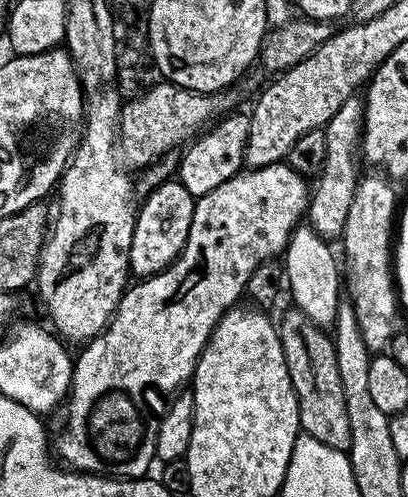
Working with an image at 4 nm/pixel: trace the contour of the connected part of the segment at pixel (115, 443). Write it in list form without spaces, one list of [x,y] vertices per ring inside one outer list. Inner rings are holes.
[[[274,162],[268,166],[257,166],[254,168],[244,169],[242,172],[234,174],[229,180],[225,180],[225,184],[220,184],[217,188],[213,188],[213,192],[209,192],[205,196],[195,199],[195,211],[193,212],[193,220],[189,224],[189,236],[185,248],[180,252],[178,258],[171,263],[167,269],[161,271],[159,274],[154,274],[153,277],[146,280],[136,281],[130,288],[126,289],[122,298],[119,300],[111,320],[102,333],[96,335],[86,343],[82,348],[83,351],[77,354],[74,359],[74,370],[72,372],[71,388],[111,388],[111,398],[113,398],[113,414],[115,416],[107,416],[101,408],[89,408],[87,414],[87,422],[83,424],[85,428],[77,428],[77,432],[73,430],[73,434],[81,434],[81,436],[91,436],[87,438],[87,444],[91,444],[91,454],[101,460],[101,468],[89,468],[86,473],[101,474],[104,476],[114,476],[124,480],[133,478],[142,478],[148,473],[147,469],[151,466],[151,461],[156,461],[157,438],[160,419],[163,417],[165,410],[161,405],[147,406],[147,394],[171,394],[174,395],[180,388],[192,381],[195,364],[199,360],[200,354],[203,353],[207,347],[207,341],[211,339],[211,333],[215,330],[215,325],[220,322],[227,313],[236,305],[235,302],[240,297],[244,297],[247,281],[249,276],[253,276],[253,272],[263,262],[269,262],[278,259],[280,255],[286,251],[287,246],[291,242],[291,234],[304,221],[307,213],[307,204],[309,201],[309,186],[306,186],[304,175],[301,175],[293,169],[293,167],[284,164],[283,162]]]

